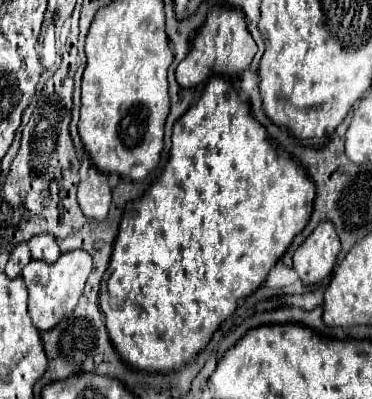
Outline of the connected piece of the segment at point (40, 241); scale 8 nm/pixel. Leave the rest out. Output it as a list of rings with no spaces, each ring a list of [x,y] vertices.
[[[38,234],[34,238],[30,238],[30,252],[32,252],[32,260],[44,260],[44,262],[54,262],[60,256],[60,248],[58,242],[52,234]]]

